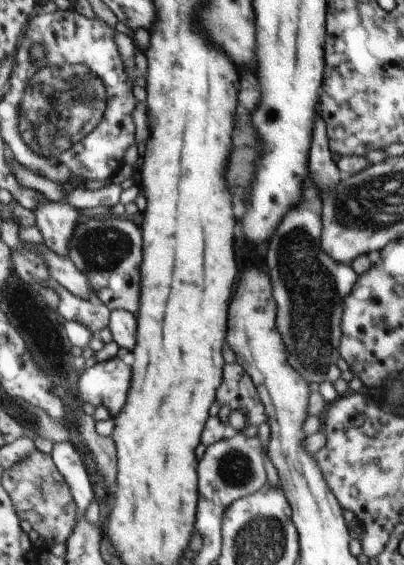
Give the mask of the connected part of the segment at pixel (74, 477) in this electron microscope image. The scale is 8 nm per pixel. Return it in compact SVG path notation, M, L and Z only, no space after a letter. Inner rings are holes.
M72 442L56 443L50 456L57 469L68 483L71 495L77 504L77 516L84 515L88 505L94 500L94 492L86 468Z

